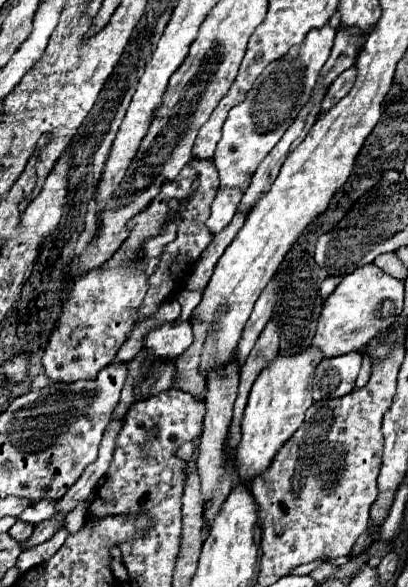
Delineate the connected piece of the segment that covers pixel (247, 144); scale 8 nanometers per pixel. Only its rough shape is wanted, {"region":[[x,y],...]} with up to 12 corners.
{"region":[[331,25],[267,65],[213,155],[223,229],[257,165],[309,101]]}

